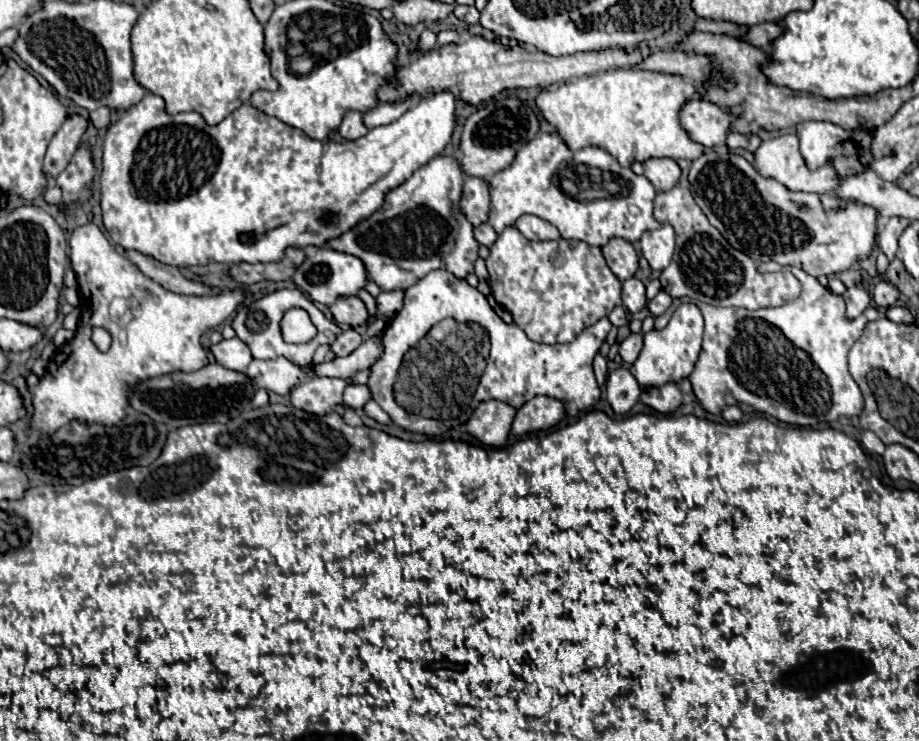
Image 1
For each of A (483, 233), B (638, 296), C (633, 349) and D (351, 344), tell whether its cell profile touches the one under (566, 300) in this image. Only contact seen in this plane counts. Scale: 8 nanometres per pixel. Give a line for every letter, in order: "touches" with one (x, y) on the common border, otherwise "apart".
A: touches (493, 242)
B: touches (620, 292)
C: apart
D: apart

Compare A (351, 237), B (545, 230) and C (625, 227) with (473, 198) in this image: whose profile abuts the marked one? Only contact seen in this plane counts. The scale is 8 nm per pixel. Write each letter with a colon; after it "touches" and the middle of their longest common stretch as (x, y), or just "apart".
A: touches (459, 204)
B: apart
C: touches (490, 200)

